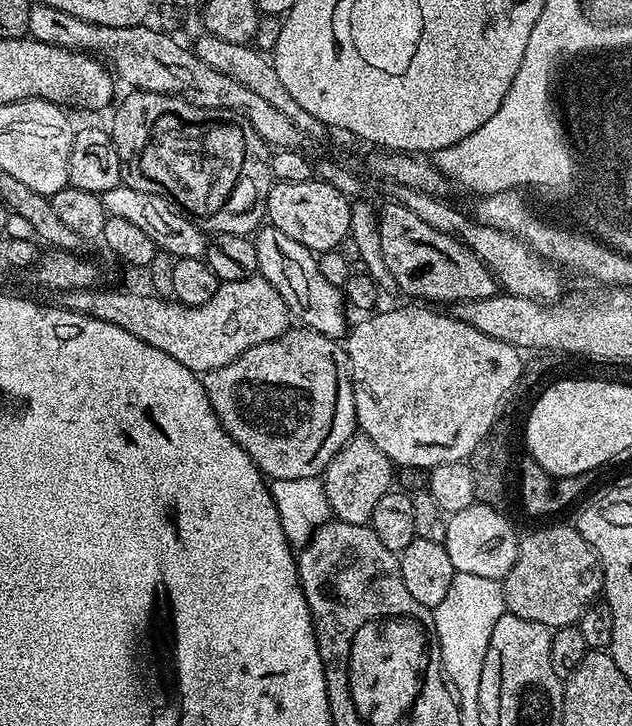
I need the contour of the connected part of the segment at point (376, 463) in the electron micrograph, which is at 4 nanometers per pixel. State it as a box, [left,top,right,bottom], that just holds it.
[322,434,394,524]

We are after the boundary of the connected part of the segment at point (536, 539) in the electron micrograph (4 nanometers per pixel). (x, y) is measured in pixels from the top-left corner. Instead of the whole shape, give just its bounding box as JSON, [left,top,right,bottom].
[502,523,602,629]

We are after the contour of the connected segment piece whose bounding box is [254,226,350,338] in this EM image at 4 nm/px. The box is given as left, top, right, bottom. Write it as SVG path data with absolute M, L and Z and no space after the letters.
M264 226L255 233L254 243L258 250L258 272L264 277L286 302L289 313L296 316L305 328L321 332L323 336L340 338L349 331L350 319L344 313L346 309L345 295L341 289L335 288L326 278L322 278L322 270L318 270L316 256L302 242L294 242L294 238L286 238L282 230Z

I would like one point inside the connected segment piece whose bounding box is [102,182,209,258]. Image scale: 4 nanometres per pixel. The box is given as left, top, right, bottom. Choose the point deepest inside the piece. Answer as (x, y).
(167, 226)

